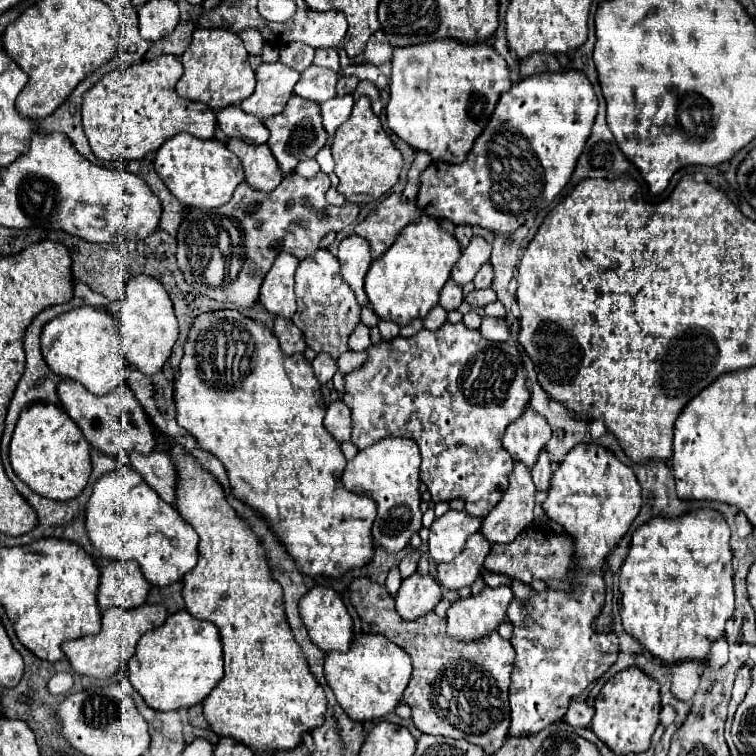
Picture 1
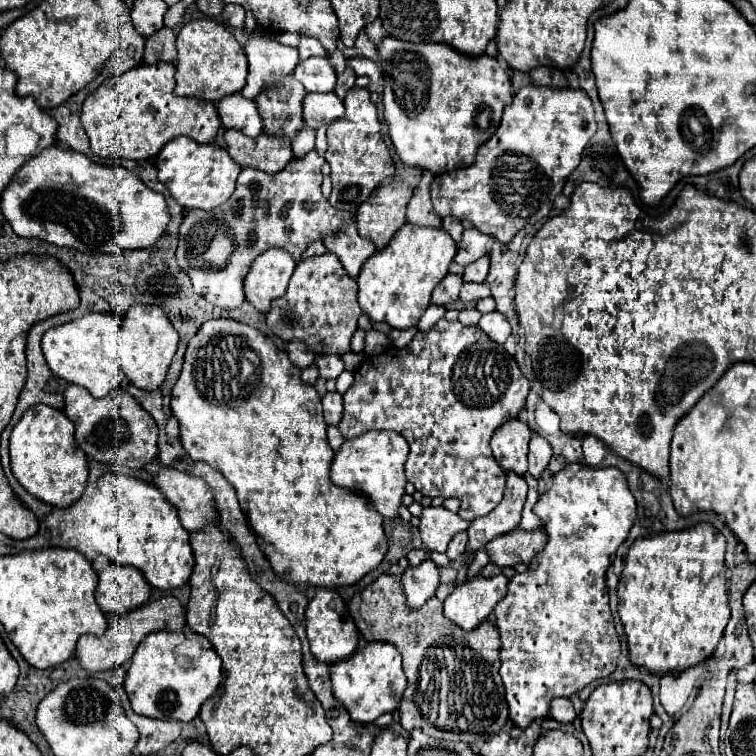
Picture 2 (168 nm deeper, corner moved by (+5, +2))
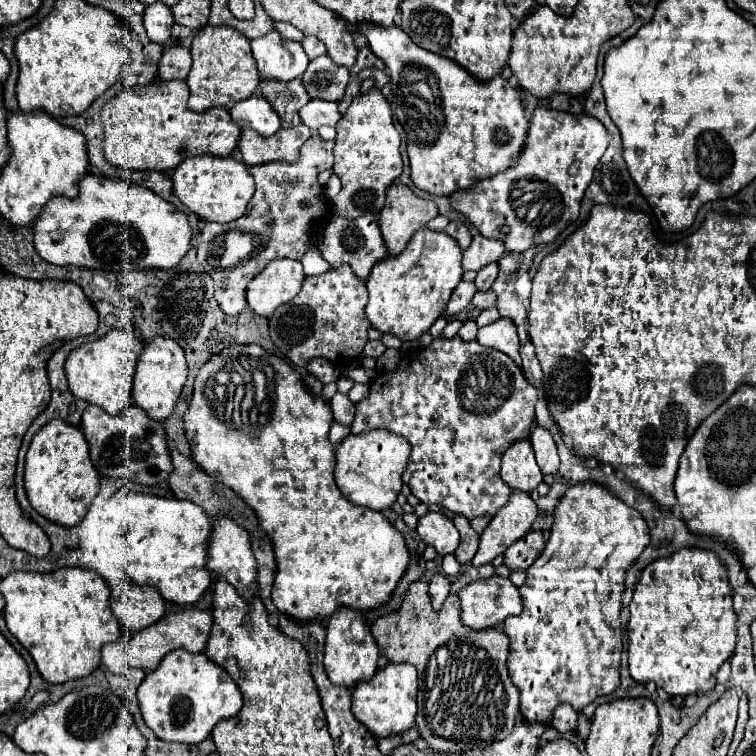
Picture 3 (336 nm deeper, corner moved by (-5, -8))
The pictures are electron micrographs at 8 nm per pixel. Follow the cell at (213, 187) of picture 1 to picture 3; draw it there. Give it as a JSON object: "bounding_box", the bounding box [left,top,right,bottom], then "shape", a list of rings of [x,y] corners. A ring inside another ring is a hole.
{"bounding_box":[173,155,253,223],"shape":[[[199,155],[183,161],[173,173],[173,191],[183,205],[187,205],[203,221],[231,223],[239,219],[253,195],[253,179],[247,167],[231,157]]]}

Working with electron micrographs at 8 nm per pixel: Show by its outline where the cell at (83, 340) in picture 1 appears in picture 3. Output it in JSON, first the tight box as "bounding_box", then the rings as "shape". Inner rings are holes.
{"bounding_box":[65,329,143,415],"shape":[[[111,329],[105,337],[71,351],[71,355],[65,361],[65,373],[73,395],[81,397],[91,405],[99,405],[109,415],[119,415],[119,411],[123,411],[127,405],[134,404],[133,375],[141,351],[143,341],[139,341],[127,329]]]}

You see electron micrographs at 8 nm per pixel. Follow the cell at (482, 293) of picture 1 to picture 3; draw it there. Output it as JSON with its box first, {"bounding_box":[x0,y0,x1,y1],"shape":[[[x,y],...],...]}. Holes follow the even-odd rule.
{"bounding_box":[471,289,497,309],"shape":[[[489,289],[489,291],[477,291],[471,303],[473,303],[475,307],[479,307],[479,309],[489,309],[489,307],[495,307],[495,301],[497,301],[497,297],[495,297],[495,293]]]}

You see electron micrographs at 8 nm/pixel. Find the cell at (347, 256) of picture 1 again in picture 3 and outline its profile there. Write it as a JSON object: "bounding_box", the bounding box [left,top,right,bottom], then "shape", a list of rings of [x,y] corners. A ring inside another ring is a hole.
{"bounding_box":[317,215,387,279],"shape":[[[331,215],[329,221],[323,225],[321,233],[319,233],[319,241],[317,247],[323,255],[323,259],[331,265],[331,267],[339,267],[339,265],[349,265],[353,269],[353,273],[359,279],[367,279],[371,267],[379,261],[387,257],[387,247],[383,243],[381,237],[381,229],[379,229],[379,221],[375,215],[363,215],[357,219],[349,219],[343,215]]]}

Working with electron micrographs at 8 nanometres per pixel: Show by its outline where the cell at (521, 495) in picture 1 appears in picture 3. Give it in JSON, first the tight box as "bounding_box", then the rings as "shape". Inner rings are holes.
{"bounding_box":[471,491,537,567],"shape":[[[513,491],[507,505],[503,505],[503,511],[499,511],[499,515],[495,515],[489,527],[481,533],[479,551],[471,563],[481,567],[491,563],[497,555],[503,555],[511,543],[519,541],[527,531],[533,529],[537,515],[537,505],[529,493]]]}

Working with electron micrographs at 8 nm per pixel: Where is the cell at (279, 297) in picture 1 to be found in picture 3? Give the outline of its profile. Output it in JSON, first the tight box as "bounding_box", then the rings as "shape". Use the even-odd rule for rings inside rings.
{"bounding_box":[247,259,305,317],"shape":[[[273,259],[247,285],[249,307],[263,317],[269,317],[277,307],[291,301],[305,279],[301,261]]]}

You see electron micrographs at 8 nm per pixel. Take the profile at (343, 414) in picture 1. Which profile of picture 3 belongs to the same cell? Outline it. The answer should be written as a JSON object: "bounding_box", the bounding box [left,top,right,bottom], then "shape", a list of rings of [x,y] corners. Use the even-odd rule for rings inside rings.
{"bounding_box":[329,393,355,425],"shape":[[[335,393],[329,401],[331,411],[333,411],[333,419],[343,423],[343,425],[351,425],[353,423],[353,415],[355,415],[355,405],[351,403],[351,399],[343,393]]]}

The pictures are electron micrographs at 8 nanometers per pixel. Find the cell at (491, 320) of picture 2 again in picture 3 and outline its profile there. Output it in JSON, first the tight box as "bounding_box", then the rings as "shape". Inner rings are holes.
{"bounding_box":[477,319,521,367],"shape":[[[499,319],[491,325],[485,325],[479,329],[477,341],[483,347],[493,347],[497,351],[503,351],[509,355],[519,367],[521,367],[521,355],[519,355],[519,337],[517,327],[511,319]]]}

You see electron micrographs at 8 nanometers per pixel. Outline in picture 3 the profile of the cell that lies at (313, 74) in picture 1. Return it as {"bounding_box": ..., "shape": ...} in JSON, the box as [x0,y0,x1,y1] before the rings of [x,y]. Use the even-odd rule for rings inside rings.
{"bounding_box":[303,55,349,101],"shape":[[[321,55],[313,59],[303,73],[303,85],[313,99],[325,101],[339,101],[345,93],[349,81],[349,69],[339,67],[331,61],[329,55]]]}

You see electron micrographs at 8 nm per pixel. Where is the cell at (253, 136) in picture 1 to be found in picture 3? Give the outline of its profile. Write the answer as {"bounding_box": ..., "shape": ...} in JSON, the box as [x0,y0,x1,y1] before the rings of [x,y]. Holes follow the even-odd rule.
{"bounding_box":[231,95,281,135],"shape":[[[253,95],[245,101],[239,101],[231,109],[231,117],[239,127],[253,127],[261,135],[273,135],[281,129],[279,113],[273,111],[273,107],[261,97]]]}

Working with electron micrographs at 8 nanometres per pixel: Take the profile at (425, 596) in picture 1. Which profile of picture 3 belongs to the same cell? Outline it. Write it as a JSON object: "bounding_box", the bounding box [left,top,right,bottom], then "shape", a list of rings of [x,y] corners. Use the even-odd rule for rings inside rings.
{"bounding_box":[429,573,451,609],"shape":[[[437,573],[431,579],[431,583],[429,583],[429,597],[431,597],[431,603],[433,603],[435,609],[439,609],[443,605],[443,601],[447,599],[449,587],[451,587],[451,581],[445,575],[441,575],[441,573]]]}

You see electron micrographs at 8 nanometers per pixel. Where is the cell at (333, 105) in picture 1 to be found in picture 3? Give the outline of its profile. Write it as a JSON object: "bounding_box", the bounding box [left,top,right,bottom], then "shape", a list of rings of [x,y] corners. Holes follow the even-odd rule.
{"bounding_box":[301,99,341,129],"shape":[[[311,99],[301,111],[301,121],[311,127],[311,129],[319,129],[321,125],[331,125],[335,127],[341,119],[341,113],[337,111],[337,103],[331,101],[323,101],[323,99]]]}

